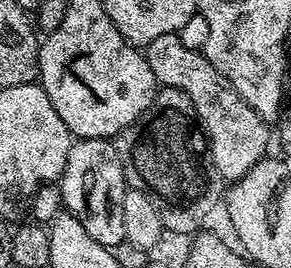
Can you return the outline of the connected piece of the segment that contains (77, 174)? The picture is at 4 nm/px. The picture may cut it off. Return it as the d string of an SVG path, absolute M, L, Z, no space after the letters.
M104 137L75 140L68 151L68 163L62 172L60 184L65 212L80 219L84 231L88 231L96 243L115 247L125 242L122 204L128 186L113 140Z

